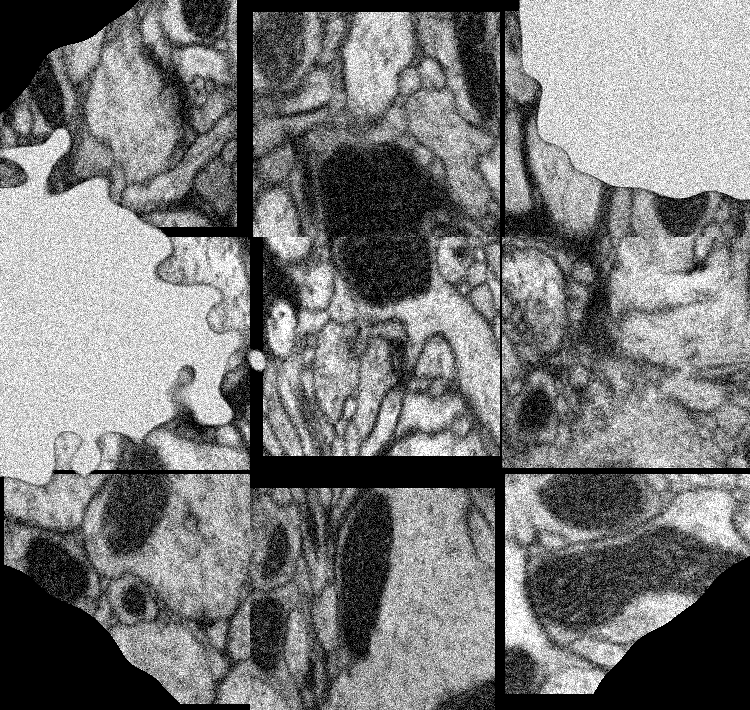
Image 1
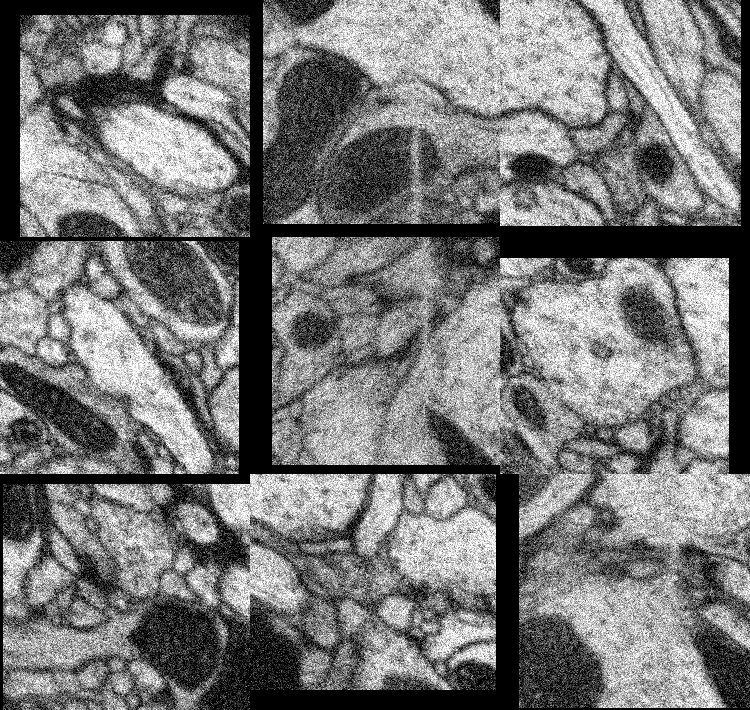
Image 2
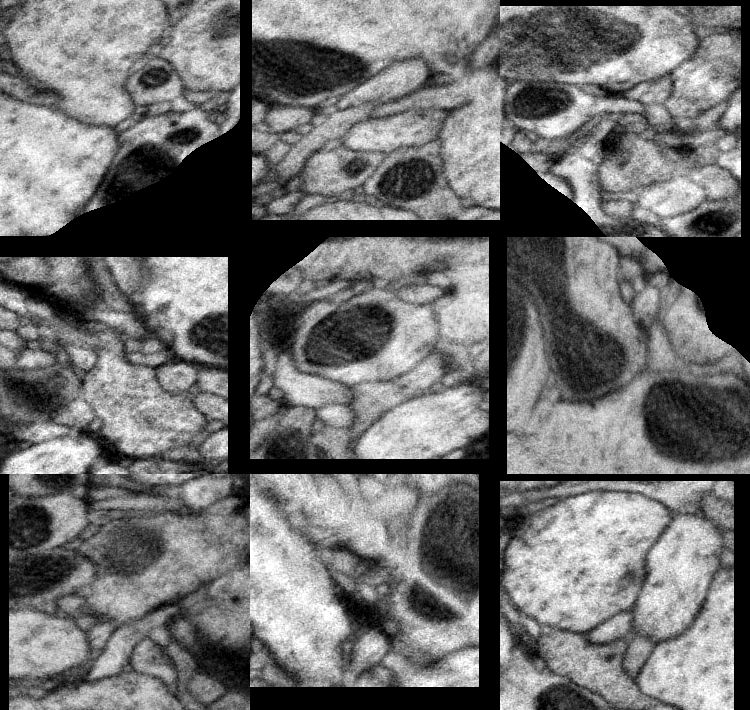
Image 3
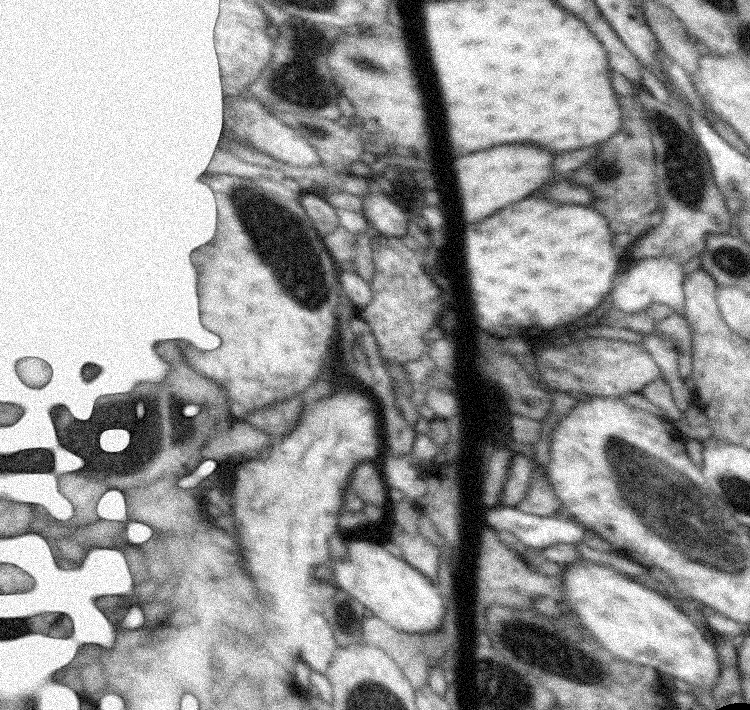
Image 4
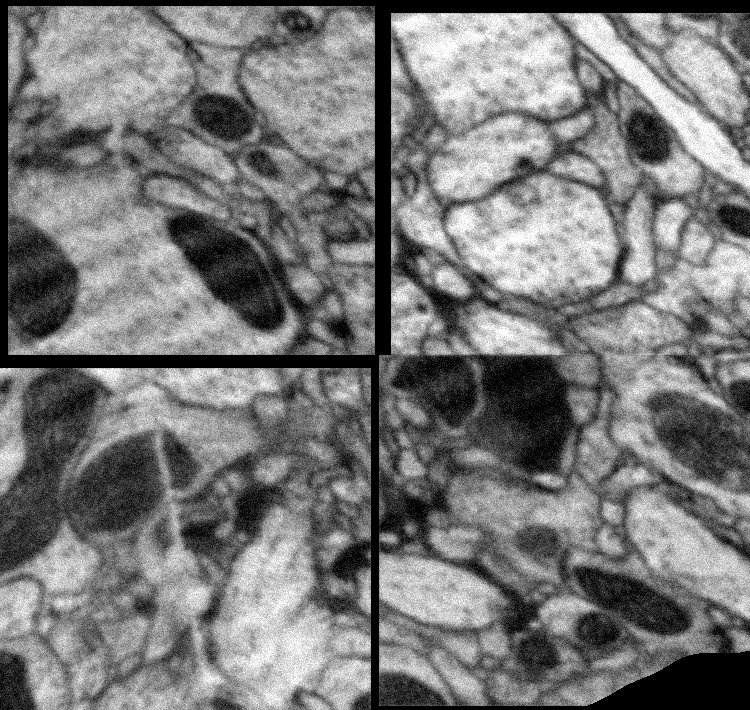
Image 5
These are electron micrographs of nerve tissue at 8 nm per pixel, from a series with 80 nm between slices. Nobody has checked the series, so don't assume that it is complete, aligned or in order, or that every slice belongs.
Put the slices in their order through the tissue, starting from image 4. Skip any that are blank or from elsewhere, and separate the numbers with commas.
4, 3, 5, 2, 1

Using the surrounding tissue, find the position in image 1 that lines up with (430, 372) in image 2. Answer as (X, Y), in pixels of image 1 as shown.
(712, 344)

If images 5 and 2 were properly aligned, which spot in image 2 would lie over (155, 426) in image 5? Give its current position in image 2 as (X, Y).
(415, 124)

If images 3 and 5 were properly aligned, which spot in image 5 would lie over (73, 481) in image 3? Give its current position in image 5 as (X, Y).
(537, 641)

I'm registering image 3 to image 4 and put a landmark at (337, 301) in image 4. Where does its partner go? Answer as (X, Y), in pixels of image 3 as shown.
(176, 353)

